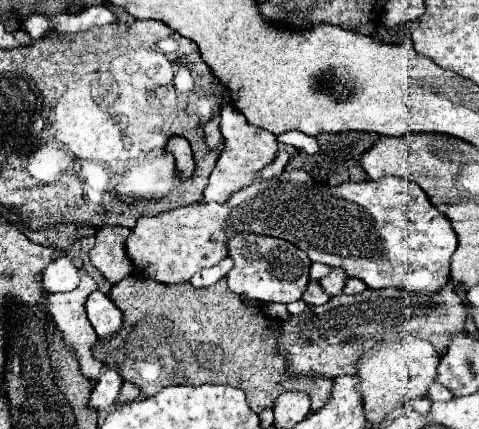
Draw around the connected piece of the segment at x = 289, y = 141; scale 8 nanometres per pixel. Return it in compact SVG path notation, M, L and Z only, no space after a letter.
M286 131L280 135L280 141L284 141L284 145L292 145L296 149L302 149L306 153L316 153L318 151L318 141L316 137L310 137L306 133L300 133L300 131Z

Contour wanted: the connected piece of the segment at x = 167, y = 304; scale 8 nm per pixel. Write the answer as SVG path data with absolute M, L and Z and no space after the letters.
M126 277L112 285L110 299L124 311L124 327L112 339L98 339L94 345L94 357L108 367L118 369L124 381L132 381L142 393L156 395L168 385L204 385L224 383L238 387L246 393L248 405L258 413L264 407L272 407L276 397L286 391L304 391L312 399L312 411L320 409L328 401L332 379L326 377L288 377L284 373L286 361L276 355L276 339L280 335L280 321L268 319L258 313L258 307L246 305L240 295L234 295L226 287L226 279L220 279L212 287L196 289L190 283L164 285L148 277Z

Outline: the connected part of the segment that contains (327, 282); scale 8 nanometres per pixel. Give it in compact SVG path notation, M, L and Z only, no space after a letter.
M338 267L338 269L332 269L326 277L322 277L322 279L320 279L320 285L322 285L322 289L324 289L328 295L334 297L334 295L340 295L340 293L342 293L346 281L348 281L348 275Z

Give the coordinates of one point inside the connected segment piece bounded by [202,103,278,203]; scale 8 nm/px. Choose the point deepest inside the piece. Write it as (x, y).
(249, 149)

